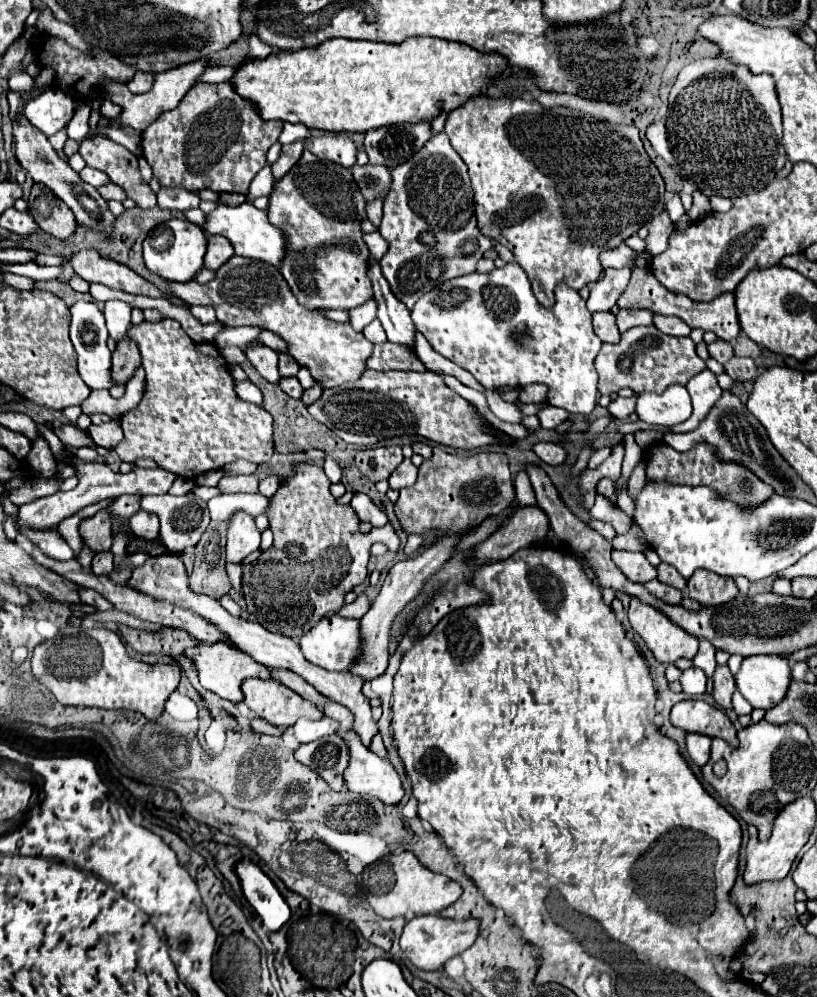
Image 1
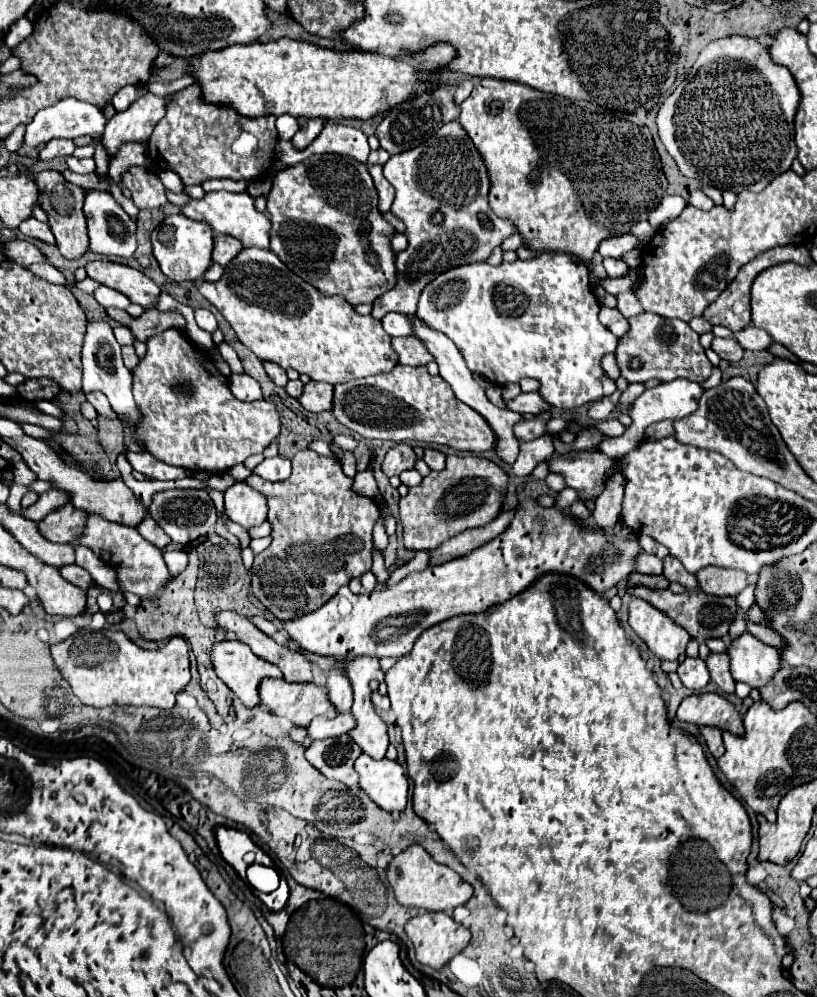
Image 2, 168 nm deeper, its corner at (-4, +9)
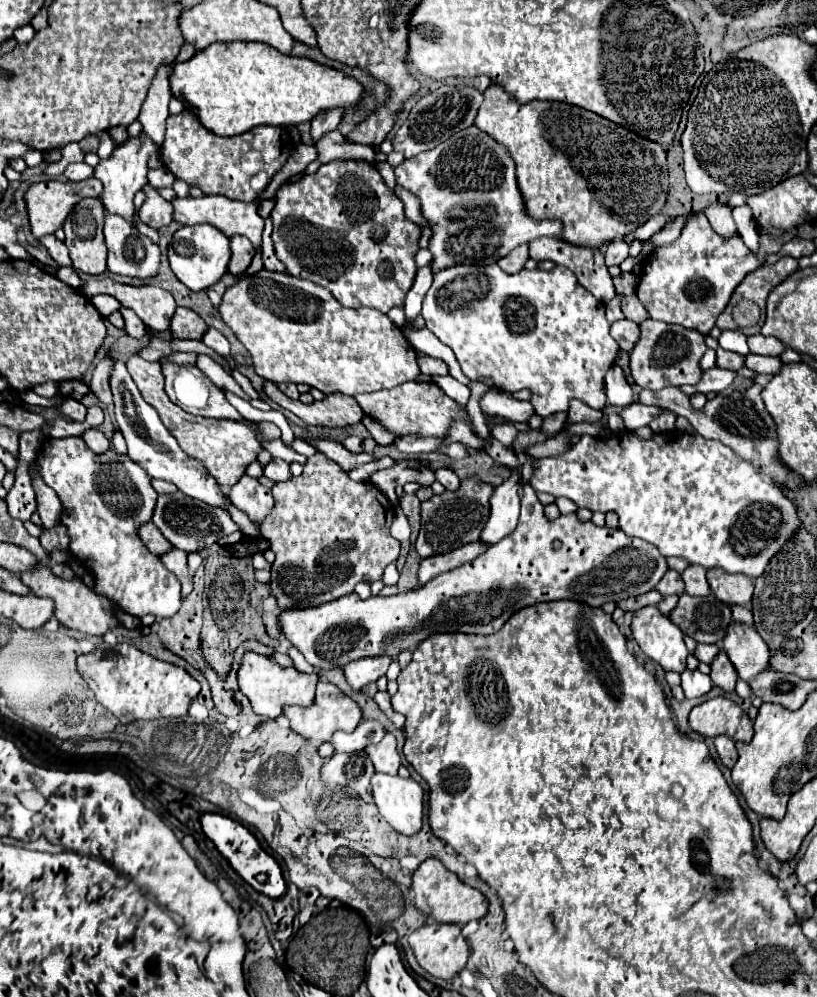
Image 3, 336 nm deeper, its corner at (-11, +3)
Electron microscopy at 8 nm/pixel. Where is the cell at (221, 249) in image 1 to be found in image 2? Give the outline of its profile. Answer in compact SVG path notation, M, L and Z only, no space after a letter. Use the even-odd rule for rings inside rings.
M217 235L215 249L213 249L213 261L225 267L241 249L243 247L241 247L241 243L237 243L237 239L233 239L229 235Z

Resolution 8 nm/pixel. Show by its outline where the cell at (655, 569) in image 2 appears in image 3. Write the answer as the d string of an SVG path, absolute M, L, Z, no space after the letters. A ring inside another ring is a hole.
M674 569L666 571L666 575L662 577L662 581L656 585L656 591L662 593L664 597L666 595L682 595L684 593L684 581L682 581L680 573L674 571Z

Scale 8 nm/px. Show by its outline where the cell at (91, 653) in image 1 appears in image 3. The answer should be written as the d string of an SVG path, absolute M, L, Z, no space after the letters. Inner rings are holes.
M118 643L110 651L96 649L94 653L78 657L78 671L96 693L96 699L124 725L138 719L184 717L192 699L200 693L200 683L188 671L158 661L128 643Z

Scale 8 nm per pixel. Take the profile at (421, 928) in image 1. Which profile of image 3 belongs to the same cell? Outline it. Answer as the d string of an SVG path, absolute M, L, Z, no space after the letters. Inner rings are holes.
M428 923L410 935L410 947L420 967L438 979L456 977L470 955L458 925Z

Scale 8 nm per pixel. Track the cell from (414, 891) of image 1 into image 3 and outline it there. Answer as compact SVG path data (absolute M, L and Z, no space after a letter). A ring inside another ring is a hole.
M426 859L416 869L412 893L414 893L414 905L438 923L466 925L468 921L480 921L488 913L486 897L478 889L472 889L466 883L462 883L458 875L448 871L438 859Z

